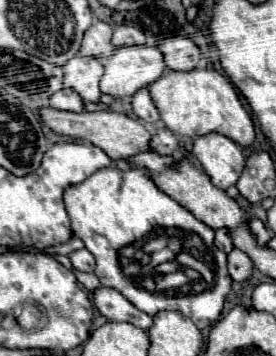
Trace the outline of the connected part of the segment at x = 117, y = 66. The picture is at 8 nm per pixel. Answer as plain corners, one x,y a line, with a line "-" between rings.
122,46
104,62
106,64
104,64
104,76
100,80
100,90
104,94
112,94
116,98
132,96
140,88
150,86
154,80
158,80
162,76
162,72
166,68
162,52
154,46

